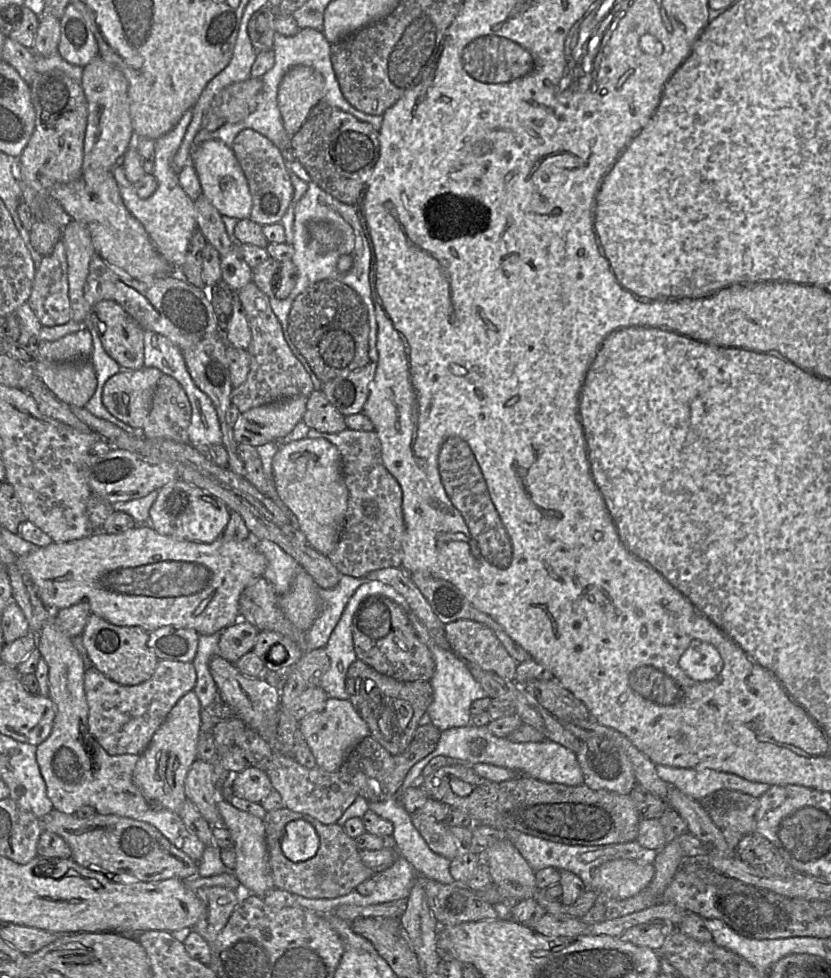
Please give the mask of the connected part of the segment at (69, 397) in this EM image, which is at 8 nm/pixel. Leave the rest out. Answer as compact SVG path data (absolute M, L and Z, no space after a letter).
M90 359L67 362L35 362L36 376L60 401L84 407L93 396L97 378Z

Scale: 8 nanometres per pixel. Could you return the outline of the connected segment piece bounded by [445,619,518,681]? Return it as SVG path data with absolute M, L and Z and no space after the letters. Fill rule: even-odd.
M461 619L445 624L445 635L451 651L466 664L474 664L505 680L515 680L518 663L489 627L473 620Z

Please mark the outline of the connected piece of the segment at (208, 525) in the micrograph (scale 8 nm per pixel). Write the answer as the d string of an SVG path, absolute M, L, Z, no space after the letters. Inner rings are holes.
M177 478L159 490L149 516L148 523L159 534L193 542L212 543L223 535L229 522L230 509L208 491Z

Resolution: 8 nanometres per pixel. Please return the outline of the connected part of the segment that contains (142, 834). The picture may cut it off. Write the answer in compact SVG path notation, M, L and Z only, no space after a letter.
M56 809L46 814L42 821L46 830L58 834L66 841L71 849L71 859L85 868L143 882L169 878L185 880L197 876L197 862L176 848L156 827L146 822L98 813L81 819Z

